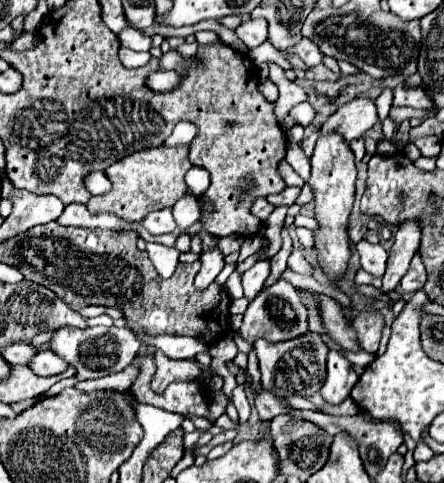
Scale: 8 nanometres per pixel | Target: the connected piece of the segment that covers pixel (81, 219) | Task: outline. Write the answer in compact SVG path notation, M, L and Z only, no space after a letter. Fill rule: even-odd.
M66 205L64 213L58 217L60 225L68 225L68 227L100 227L100 229L116 229L116 227L124 227L128 225L126 221L118 221L118 217L110 217L110 215L90 215L86 205Z

